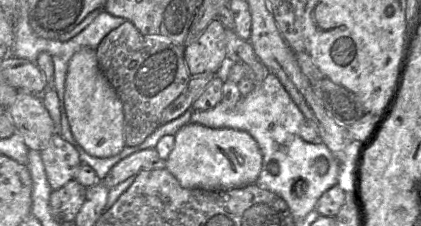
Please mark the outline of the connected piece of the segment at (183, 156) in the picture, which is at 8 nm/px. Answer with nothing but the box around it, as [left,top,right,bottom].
[165,122,262,191]

